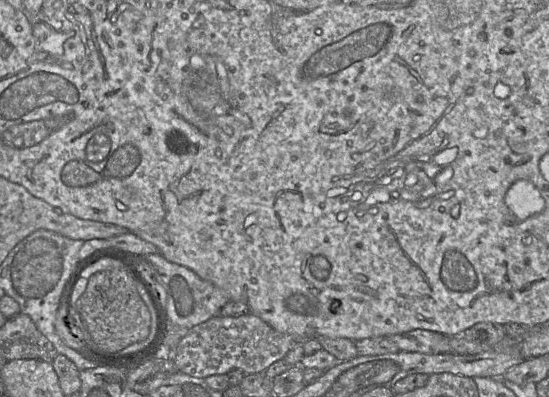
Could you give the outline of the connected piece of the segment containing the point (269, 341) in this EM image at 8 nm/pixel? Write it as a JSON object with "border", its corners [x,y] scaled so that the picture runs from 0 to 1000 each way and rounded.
{"border":[[[455,786],[428,798],[392,793],[346,826],[328,856],[317,932],[370,955],[413,942],[424,929],[437,929],[446,945],[479,940],[495,914],[515,904],[530,872],[543,861],[550,861],[548,846],[506,836]]]}

